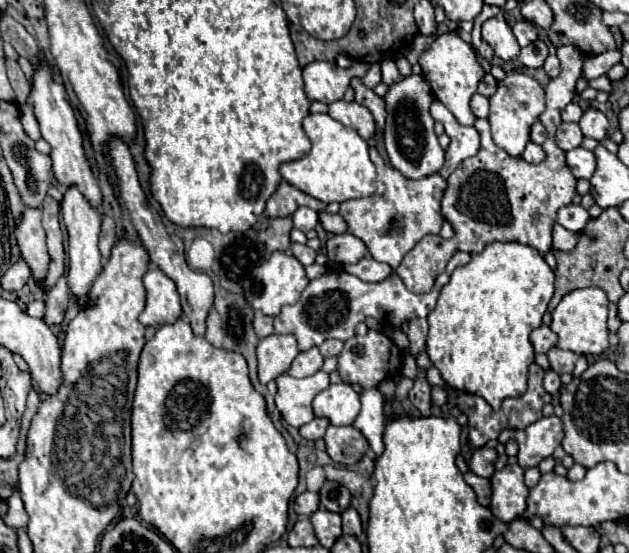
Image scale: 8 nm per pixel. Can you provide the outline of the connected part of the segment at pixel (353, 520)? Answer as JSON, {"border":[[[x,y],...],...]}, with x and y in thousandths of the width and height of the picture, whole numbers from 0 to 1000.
{"border":[[[555,917],[548,928],[542,928],[545,935],[545,964],[548,967],[561,967],[561,971],[571,971],[574,967],[574,939],[571,939],[571,928]]]}

